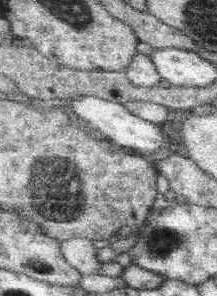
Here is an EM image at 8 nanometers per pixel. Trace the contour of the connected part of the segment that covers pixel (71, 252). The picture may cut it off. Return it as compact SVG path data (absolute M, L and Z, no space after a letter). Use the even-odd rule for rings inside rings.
M84 237L71 238L61 243L64 259L85 277L90 274L98 275L102 270L102 263L98 259L100 246L103 247L103 244Z

